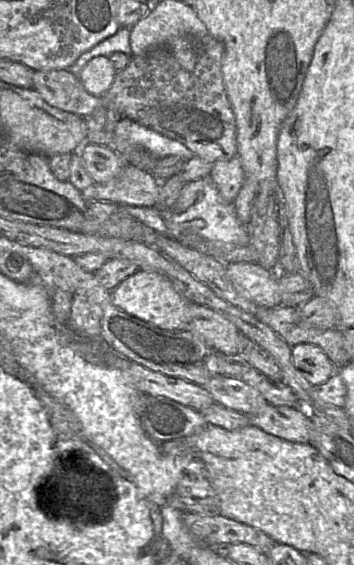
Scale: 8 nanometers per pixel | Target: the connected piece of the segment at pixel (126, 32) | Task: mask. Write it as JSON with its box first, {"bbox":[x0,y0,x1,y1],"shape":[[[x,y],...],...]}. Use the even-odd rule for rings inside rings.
{"bbox":[69,28,131,77],"shape":[[[120,28],[114,35],[108,37],[92,49],[83,53],[69,68],[69,71],[78,77],[83,67],[91,59],[97,56],[109,57],[116,52],[122,52],[131,56],[130,30],[128,28]]]}

